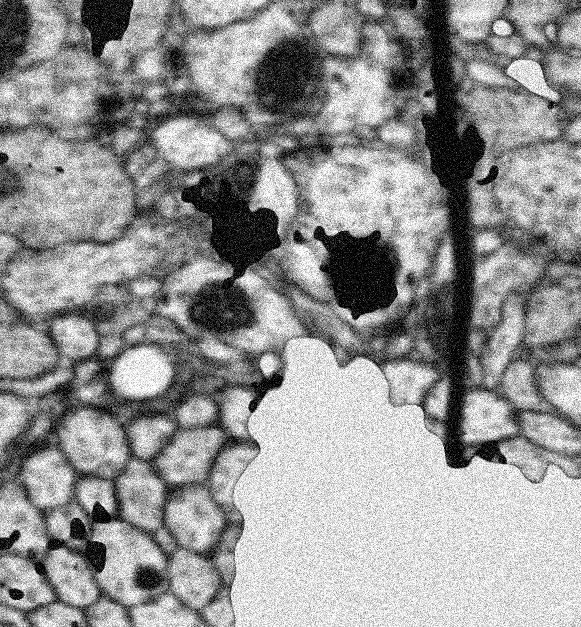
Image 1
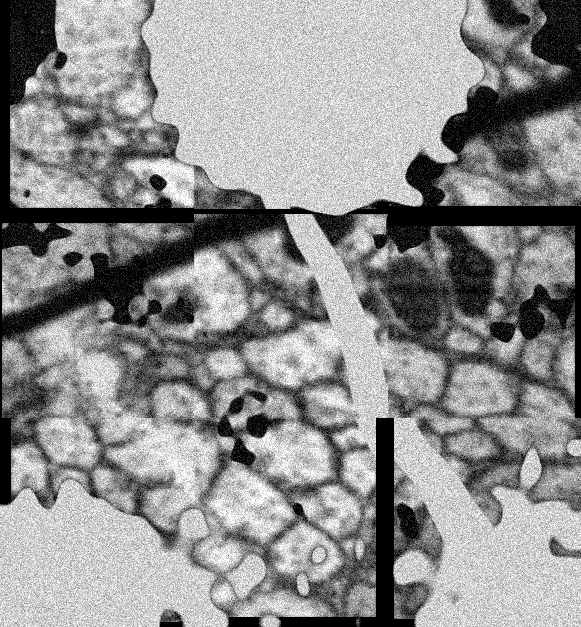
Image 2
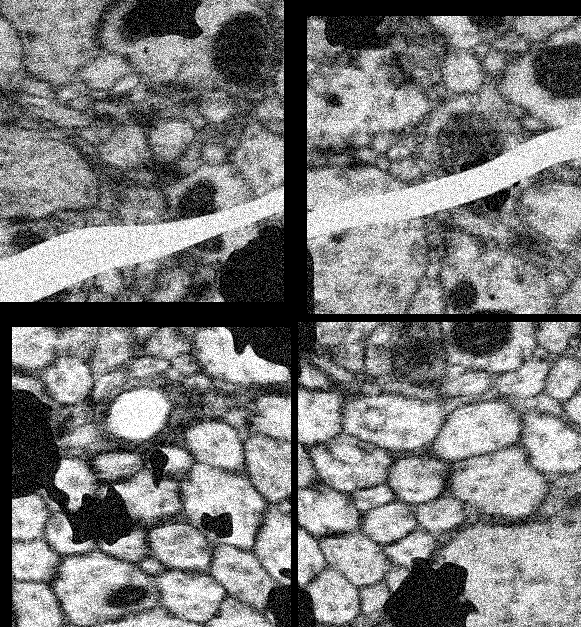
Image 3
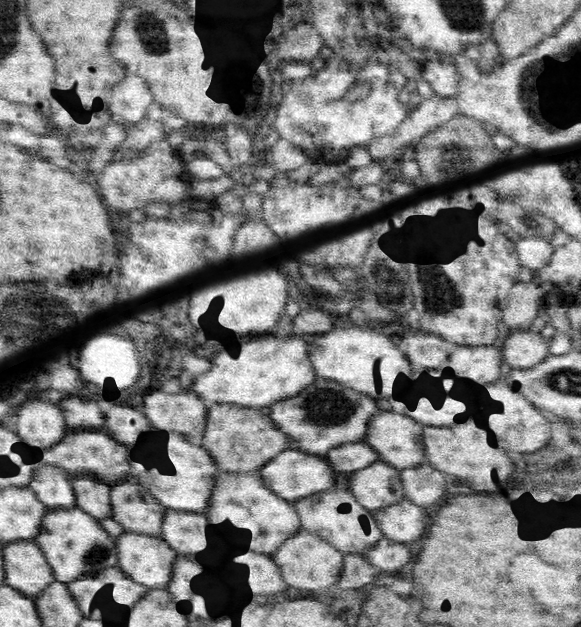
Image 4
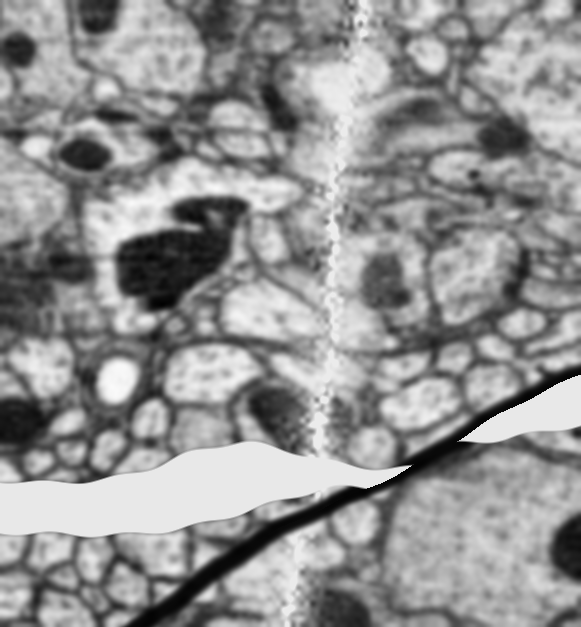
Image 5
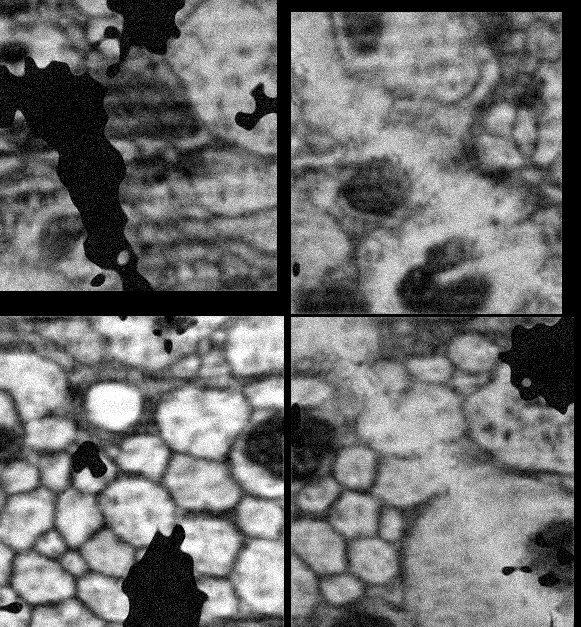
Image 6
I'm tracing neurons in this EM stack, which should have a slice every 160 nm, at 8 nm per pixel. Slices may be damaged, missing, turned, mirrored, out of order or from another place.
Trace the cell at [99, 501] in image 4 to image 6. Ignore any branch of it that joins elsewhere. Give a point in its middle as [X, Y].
[79, 517]

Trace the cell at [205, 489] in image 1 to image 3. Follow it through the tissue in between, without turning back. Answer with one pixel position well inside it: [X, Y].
[182, 545]

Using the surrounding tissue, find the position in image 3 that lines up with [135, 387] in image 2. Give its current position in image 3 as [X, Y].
[184, 419]

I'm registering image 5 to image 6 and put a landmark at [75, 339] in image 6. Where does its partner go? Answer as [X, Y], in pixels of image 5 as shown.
[77, 315]

